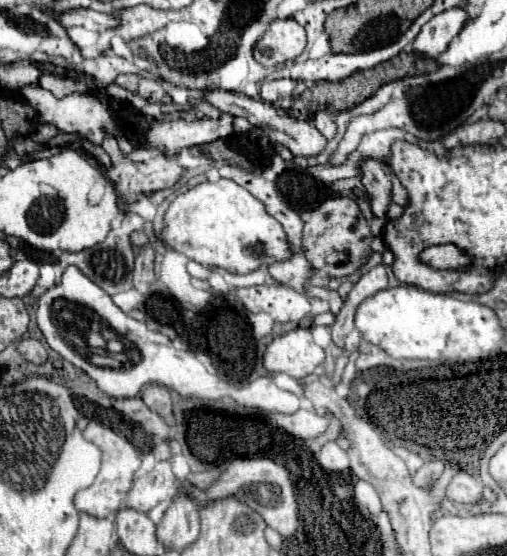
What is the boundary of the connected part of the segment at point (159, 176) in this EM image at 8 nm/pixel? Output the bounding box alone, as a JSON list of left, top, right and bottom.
[102,134,186,204]

